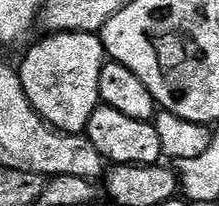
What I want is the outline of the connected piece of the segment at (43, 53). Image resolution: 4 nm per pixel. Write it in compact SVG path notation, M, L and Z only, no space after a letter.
M65 31L43 37L36 47L27 51L23 64L18 64L19 80L33 109L59 131L77 135L87 130L89 117L100 106L99 82L105 62L103 40L98 34Z

